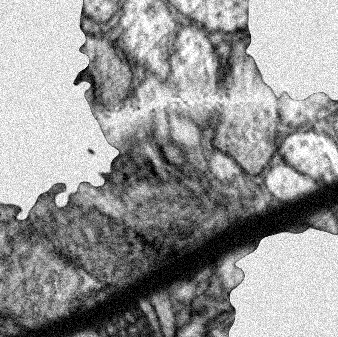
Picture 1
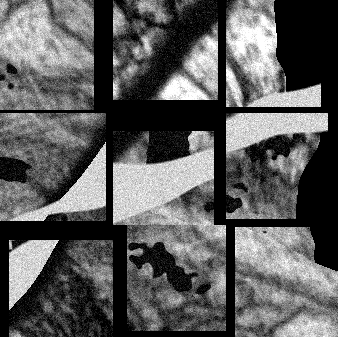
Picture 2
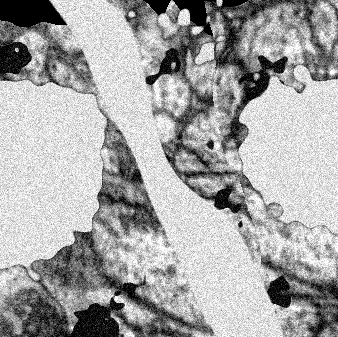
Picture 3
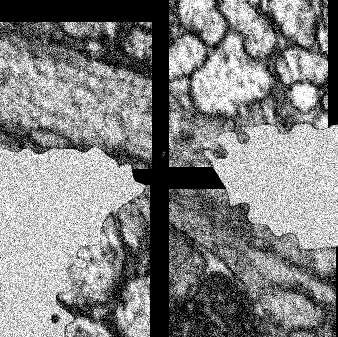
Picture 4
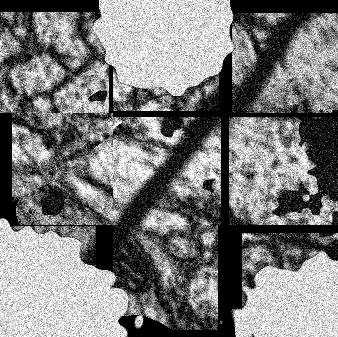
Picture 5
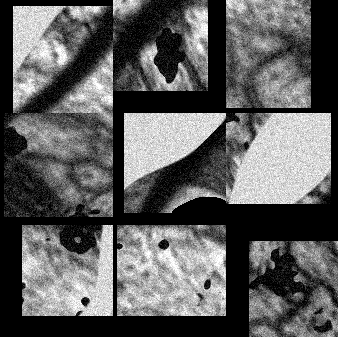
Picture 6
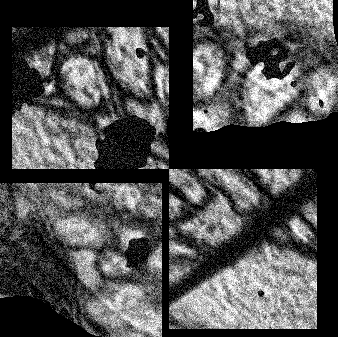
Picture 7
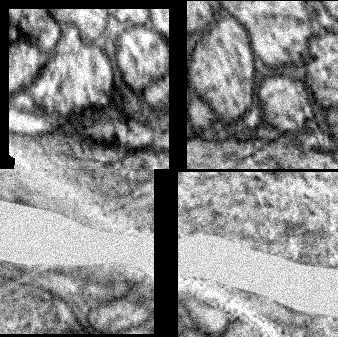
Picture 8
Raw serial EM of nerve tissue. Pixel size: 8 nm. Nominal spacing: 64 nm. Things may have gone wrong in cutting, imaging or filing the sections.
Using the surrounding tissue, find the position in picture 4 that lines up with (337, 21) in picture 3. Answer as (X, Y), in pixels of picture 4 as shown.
(140, 218)

